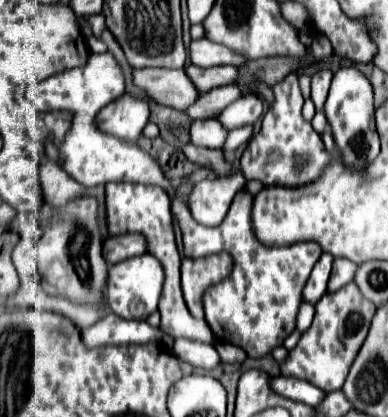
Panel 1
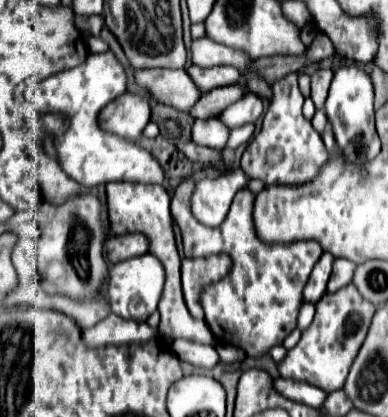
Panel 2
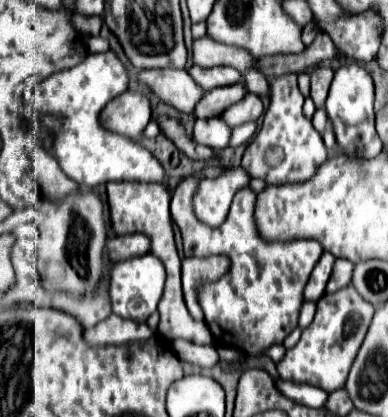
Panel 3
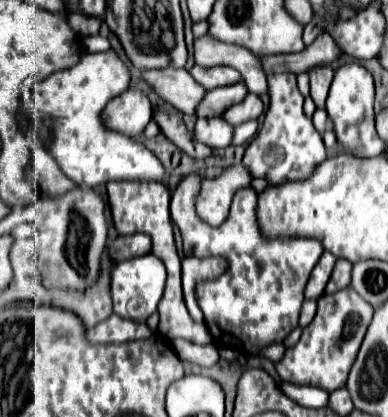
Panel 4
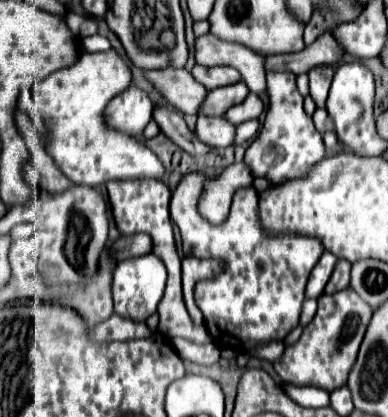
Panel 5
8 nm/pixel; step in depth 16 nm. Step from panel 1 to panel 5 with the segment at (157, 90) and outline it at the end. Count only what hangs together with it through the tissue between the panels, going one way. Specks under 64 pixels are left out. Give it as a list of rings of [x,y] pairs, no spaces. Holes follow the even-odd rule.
[[[184,68],[148,70],[146,78],[162,94],[162,98],[170,102],[178,112],[192,116],[200,114],[208,90],[200,82],[196,82],[190,72],[186,72]]]

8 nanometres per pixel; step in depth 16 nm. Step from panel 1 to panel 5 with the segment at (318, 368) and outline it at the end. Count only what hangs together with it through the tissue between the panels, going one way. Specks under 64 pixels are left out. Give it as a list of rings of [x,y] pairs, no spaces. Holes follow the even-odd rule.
[[[346,288],[332,296],[322,294],[318,298],[318,312],[304,328],[300,340],[292,346],[286,346],[282,358],[274,362],[282,382],[296,386],[318,386],[328,392],[346,384],[370,318],[372,308],[364,304],[352,288]]]

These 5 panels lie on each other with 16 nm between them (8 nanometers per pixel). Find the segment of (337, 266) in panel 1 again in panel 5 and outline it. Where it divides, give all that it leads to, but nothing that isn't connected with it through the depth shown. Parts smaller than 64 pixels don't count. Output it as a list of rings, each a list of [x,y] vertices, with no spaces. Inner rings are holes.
[[[338,260],[336,268],[334,268],[334,274],[332,278],[328,280],[326,288],[324,288],[324,294],[336,294],[344,288],[348,288],[348,282],[350,282],[350,262],[344,262],[344,260]]]

